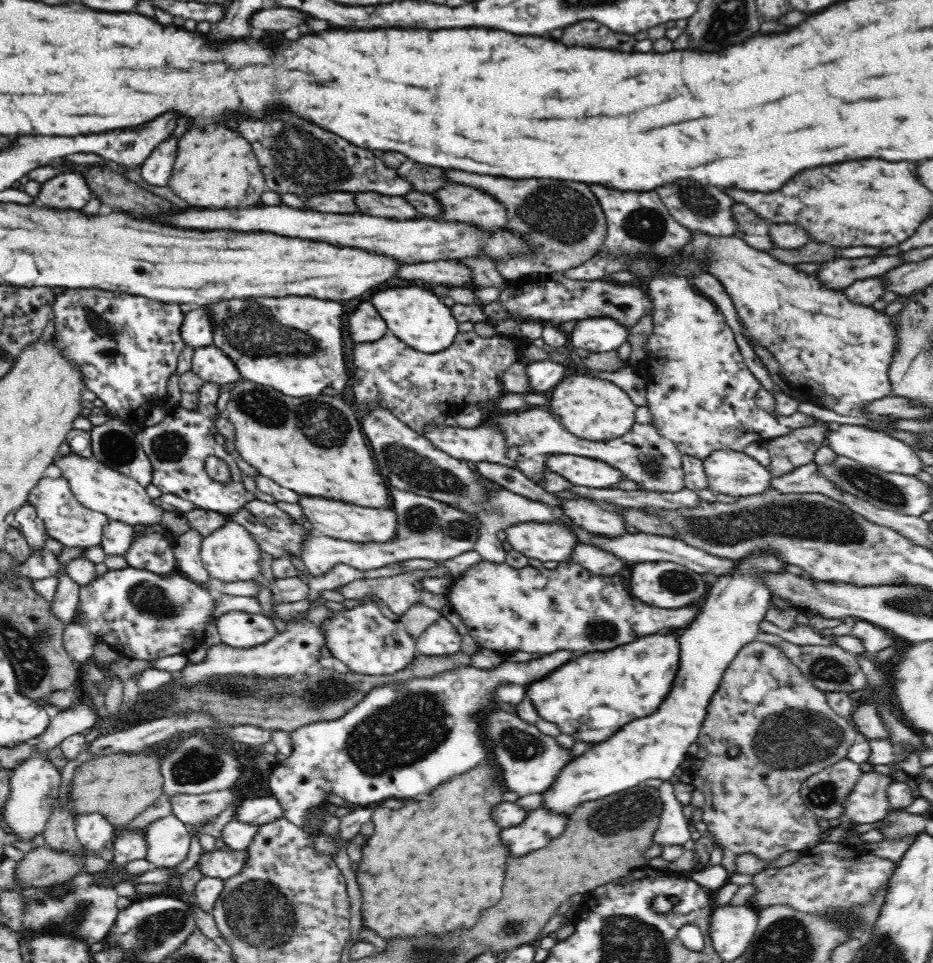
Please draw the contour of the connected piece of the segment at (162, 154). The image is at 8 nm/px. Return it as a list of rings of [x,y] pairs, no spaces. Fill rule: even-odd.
[[[168,136],[141,162],[139,168],[142,170],[144,181],[155,187],[168,186],[168,178],[176,160],[178,152],[178,138]]]

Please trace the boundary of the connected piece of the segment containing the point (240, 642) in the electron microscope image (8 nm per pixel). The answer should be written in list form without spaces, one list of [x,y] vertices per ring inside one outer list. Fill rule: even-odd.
[[[230,611],[215,621],[221,641],[234,648],[252,648],[276,632],[273,622],[262,613]]]

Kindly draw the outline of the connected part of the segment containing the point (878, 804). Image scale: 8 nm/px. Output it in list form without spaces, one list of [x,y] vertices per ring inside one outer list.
[[[867,768],[846,800],[843,820],[858,824],[873,823],[888,816],[889,789],[894,779]]]

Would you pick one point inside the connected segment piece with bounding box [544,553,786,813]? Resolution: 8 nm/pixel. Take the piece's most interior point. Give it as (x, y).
(728, 619)

